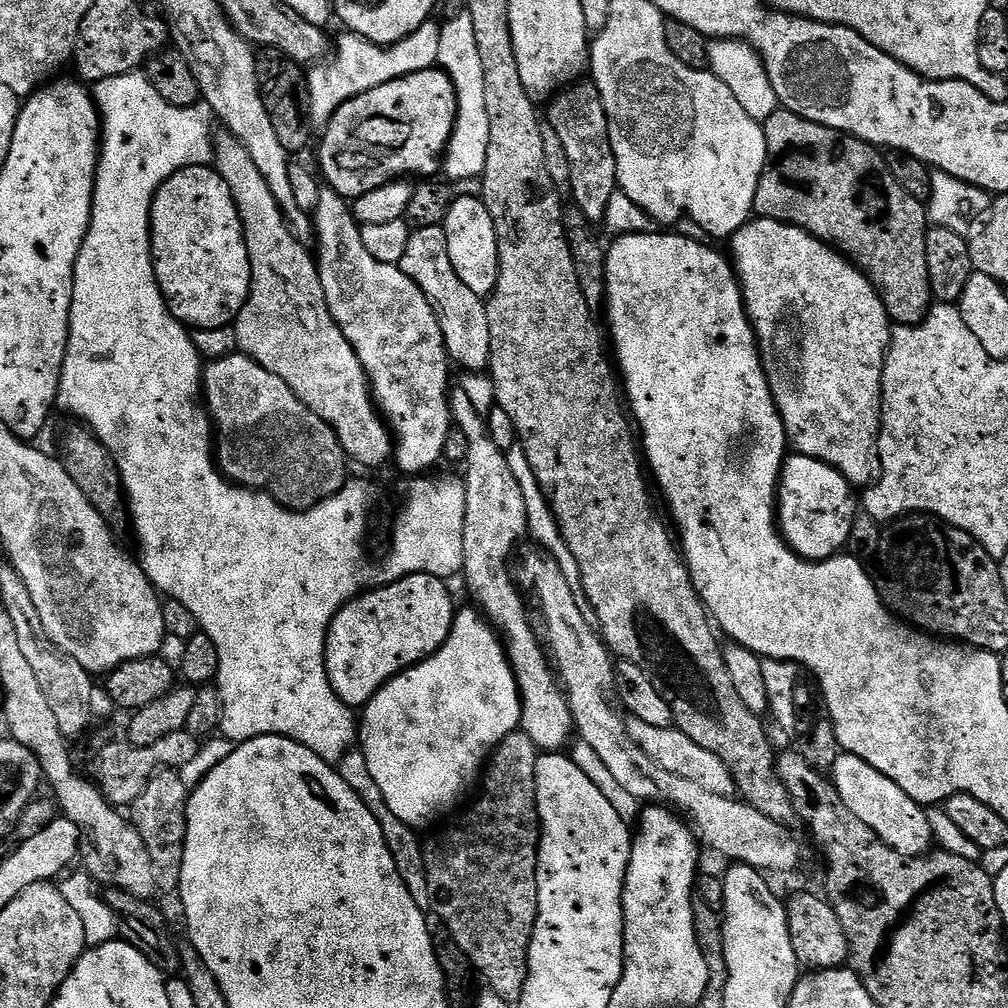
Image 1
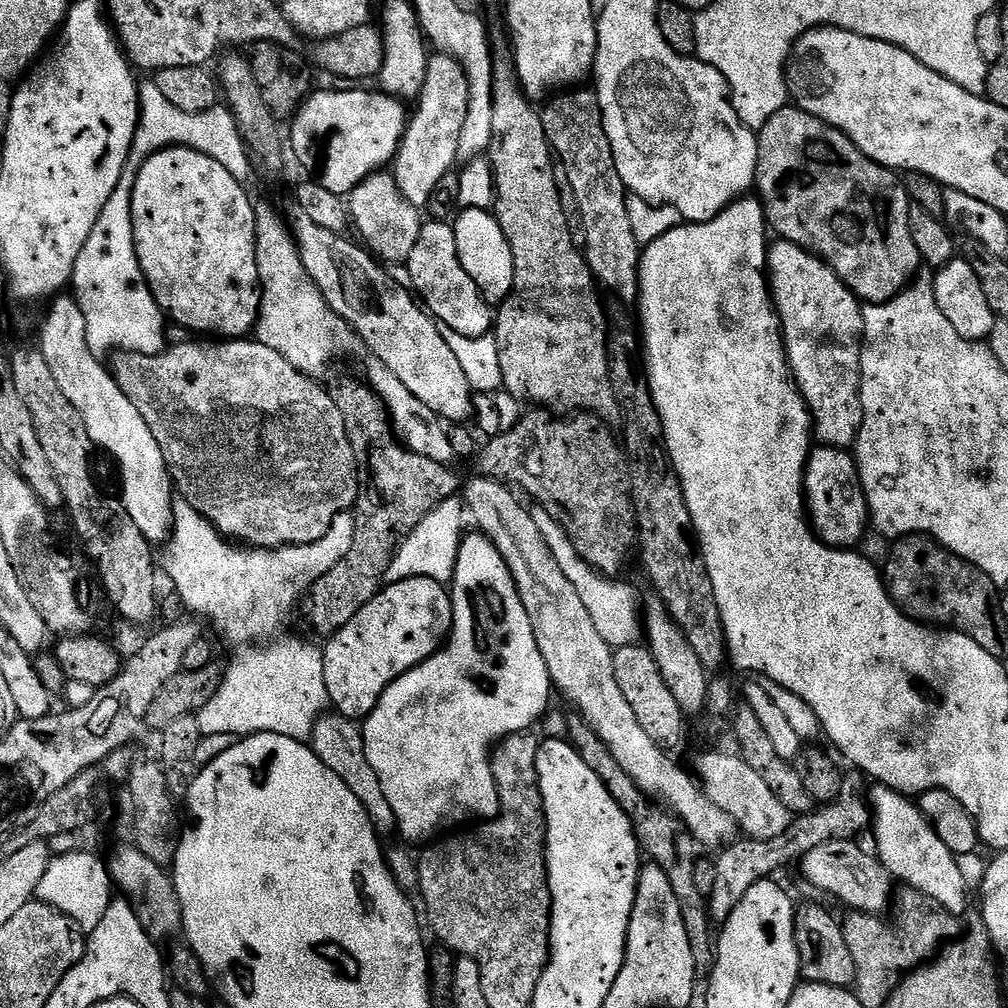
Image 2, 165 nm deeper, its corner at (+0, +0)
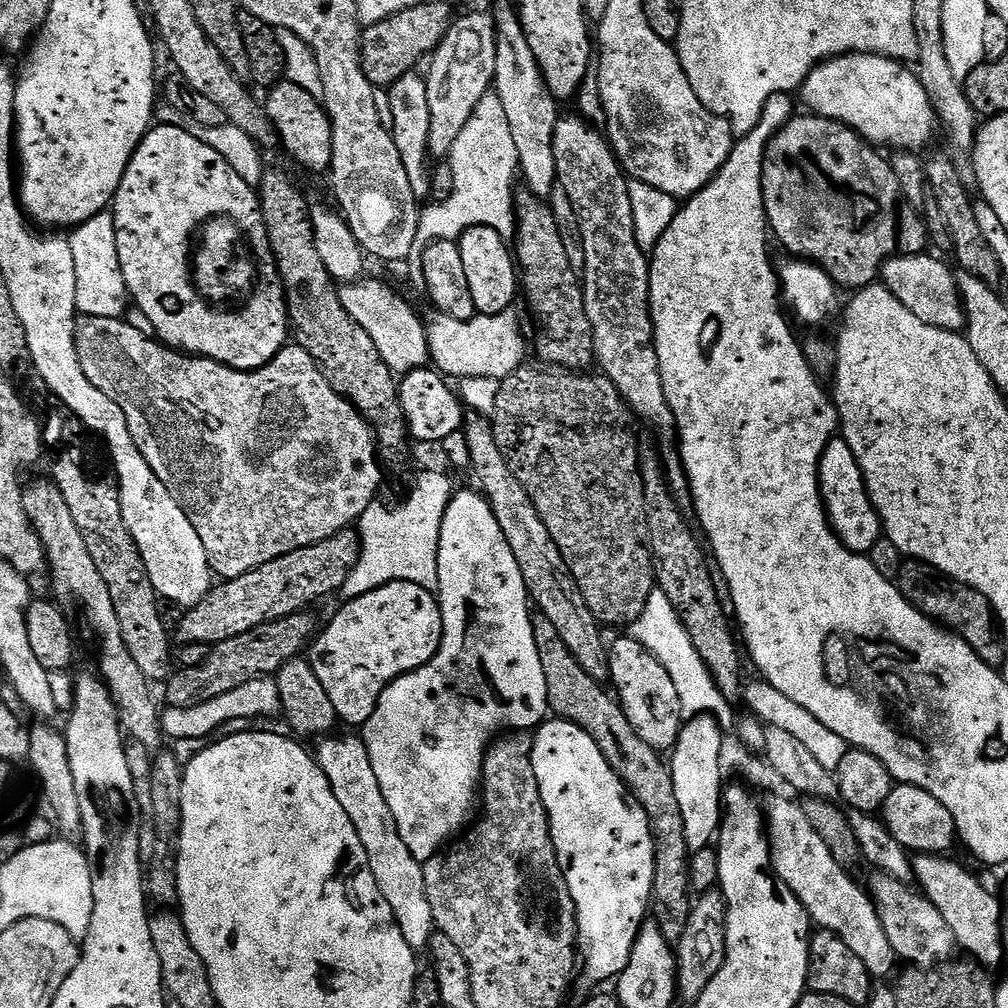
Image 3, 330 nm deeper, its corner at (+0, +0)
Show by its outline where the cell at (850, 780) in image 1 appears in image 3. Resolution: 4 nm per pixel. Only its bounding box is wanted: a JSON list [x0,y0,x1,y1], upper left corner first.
[914,854,1004,970]

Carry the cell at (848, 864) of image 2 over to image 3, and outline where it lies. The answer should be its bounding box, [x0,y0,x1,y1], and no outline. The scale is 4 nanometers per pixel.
[866,875,958,970]

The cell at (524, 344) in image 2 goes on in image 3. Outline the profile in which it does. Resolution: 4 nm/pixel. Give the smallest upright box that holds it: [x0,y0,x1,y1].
[514,191,596,370]

